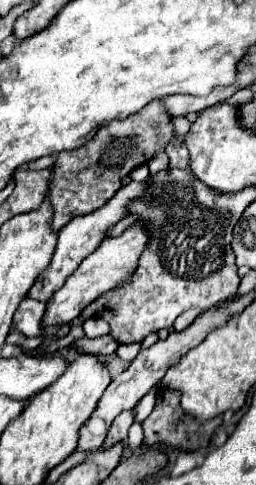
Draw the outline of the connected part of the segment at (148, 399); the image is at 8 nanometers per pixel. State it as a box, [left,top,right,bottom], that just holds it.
[133,388,155,422]

